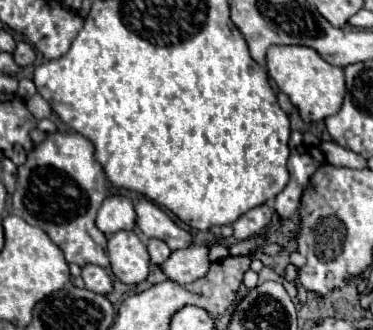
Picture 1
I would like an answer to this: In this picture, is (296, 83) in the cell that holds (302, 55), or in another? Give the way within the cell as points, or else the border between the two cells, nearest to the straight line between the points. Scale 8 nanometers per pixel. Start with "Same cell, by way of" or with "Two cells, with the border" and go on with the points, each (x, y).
Same cell, by way of (305, 71)

